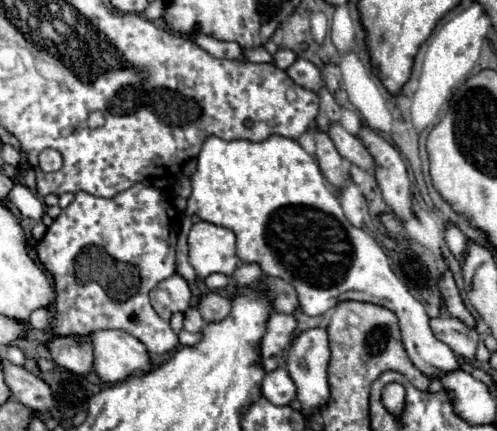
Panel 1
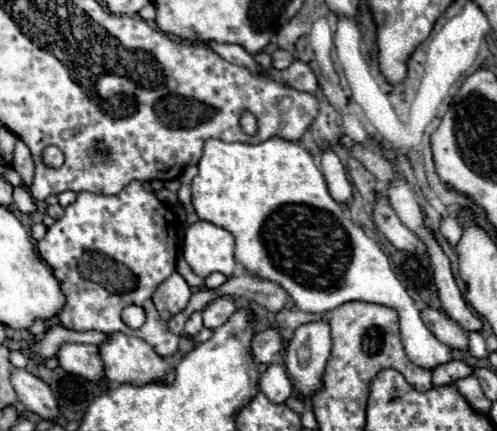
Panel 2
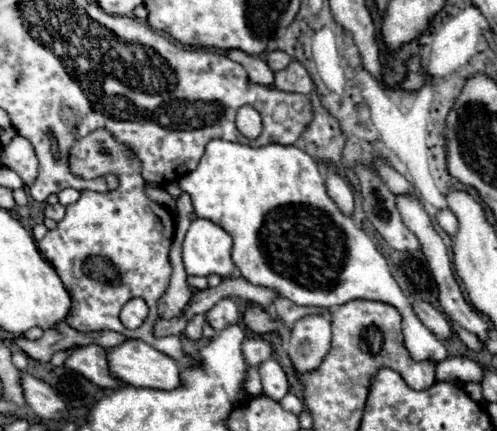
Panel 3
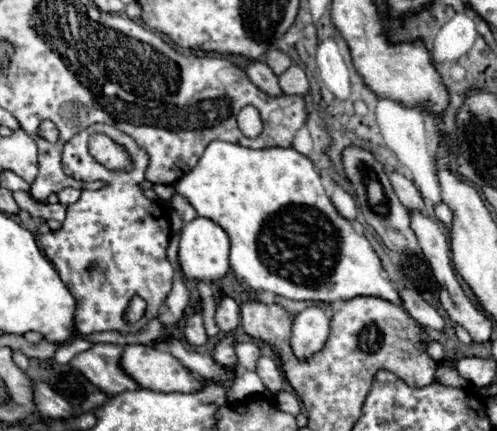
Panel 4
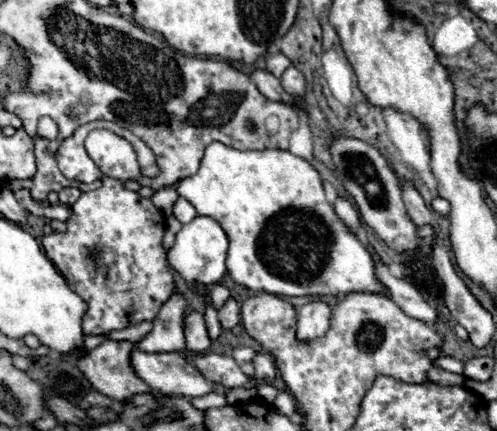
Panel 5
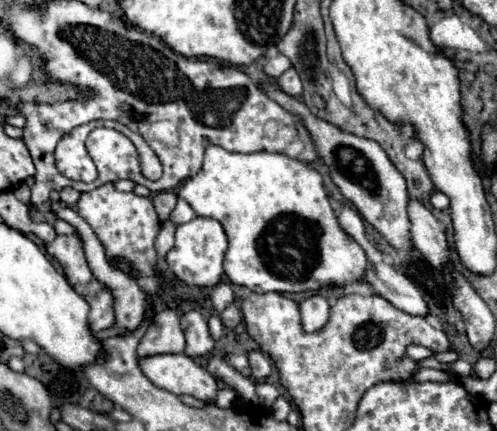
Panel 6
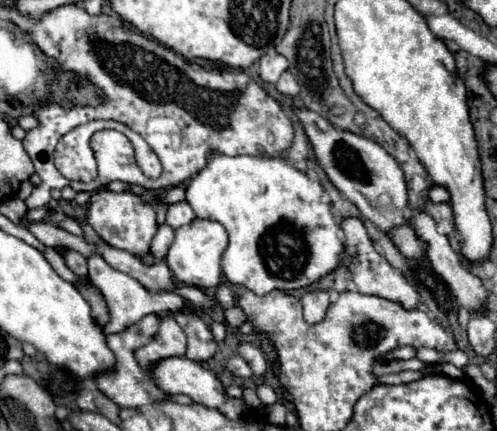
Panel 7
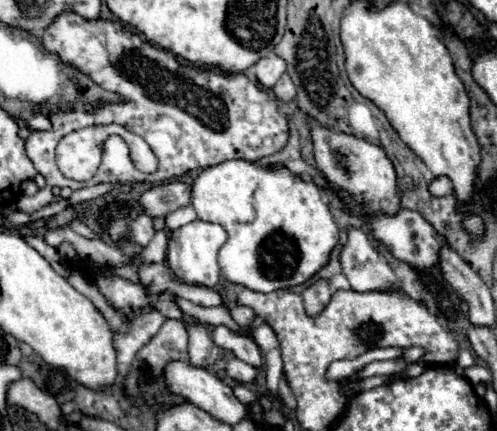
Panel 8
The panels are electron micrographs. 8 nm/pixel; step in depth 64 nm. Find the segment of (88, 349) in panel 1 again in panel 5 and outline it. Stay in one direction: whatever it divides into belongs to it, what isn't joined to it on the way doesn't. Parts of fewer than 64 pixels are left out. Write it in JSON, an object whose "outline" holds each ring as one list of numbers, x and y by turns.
{"outline":[[104,340,100,346,96,346,94,350,86,352,84,356,80,356,80,358,76,360,76,366,82,370,82,374,90,380,90,384,92,384,98,392,102,392,102,394,106,394,106,396,110,396,110,398,114,398,114,400,118,400,118,402,124,402,124,400,128,400,128,398,134,396,134,394,152,392,152,390,148,388,148,384,144,384,144,382,136,376,136,372,132,370,132,366,128,364,128,362,130,362,130,352,132,352,132,348,134,348,132,342]]}

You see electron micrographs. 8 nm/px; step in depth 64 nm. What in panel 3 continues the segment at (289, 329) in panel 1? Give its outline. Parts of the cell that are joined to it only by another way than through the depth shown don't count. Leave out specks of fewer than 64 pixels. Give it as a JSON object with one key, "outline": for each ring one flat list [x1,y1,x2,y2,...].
{"outline":[[256,336,256,338,250,338,250,340,244,342,242,352,244,352,244,358,246,358,248,366,258,366,272,356,274,346,272,346,270,340]]}

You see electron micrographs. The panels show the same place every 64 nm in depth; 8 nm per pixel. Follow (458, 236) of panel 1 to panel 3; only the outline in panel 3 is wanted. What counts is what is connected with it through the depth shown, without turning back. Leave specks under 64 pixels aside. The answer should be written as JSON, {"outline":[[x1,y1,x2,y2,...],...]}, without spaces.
{"outline":[[442,210,442,212,438,212,438,224,440,224,440,228,448,234,448,236,454,236,456,232,458,232,458,220,456,220,456,216,450,212,450,210]]}

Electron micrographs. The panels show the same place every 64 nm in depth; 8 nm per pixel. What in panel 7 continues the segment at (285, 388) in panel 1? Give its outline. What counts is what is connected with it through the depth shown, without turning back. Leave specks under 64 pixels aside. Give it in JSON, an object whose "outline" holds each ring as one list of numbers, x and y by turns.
{"outline":[[242,344,240,346,240,356,250,364,254,376,264,376,266,374,266,370,268,370,268,358,266,358,266,354,258,346]]}

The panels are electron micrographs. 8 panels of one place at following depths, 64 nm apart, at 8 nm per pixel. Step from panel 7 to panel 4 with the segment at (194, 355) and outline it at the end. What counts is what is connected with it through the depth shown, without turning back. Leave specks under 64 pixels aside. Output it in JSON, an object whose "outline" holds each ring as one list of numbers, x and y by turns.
{"outline":[[192,314,186,318,184,324,184,338,188,344,192,346,202,346,206,344,206,332,204,332,204,324,202,324,202,314]]}

